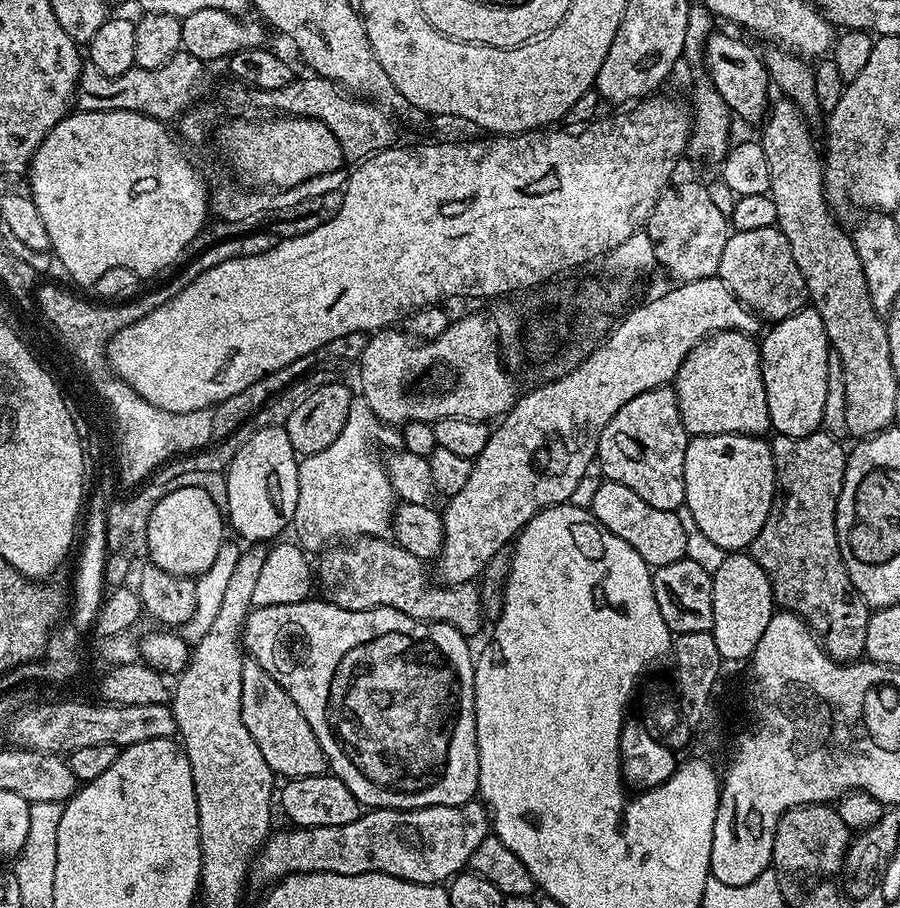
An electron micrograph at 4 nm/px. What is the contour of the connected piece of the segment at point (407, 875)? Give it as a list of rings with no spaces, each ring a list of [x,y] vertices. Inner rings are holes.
[[[469,802],[463,807],[451,808],[445,804],[432,804],[428,808],[420,808],[417,812],[399,812],[396,808],[376,808],[373,812],[365,811],[354,822],[350,822],[346,826],[318,826],[317,828],[301,828],[292,826],[288,831],[288,844],[284,844],[282,849],[282,868],[284,875],[291,876],[298,872],[329,872],[330,874],[342,874],[343,876],[357,876],[358,874],[370,874],[377,872],[378,874],[386,874],[394,878],[402,878],[409,880],[415,884],[438,884],[443,885],[445,882],[451,881],[452,877],[465,871],[470,854],[474,854],[474,850],[480,845],[484,837],[490,832],[490,813],[483,803]]]

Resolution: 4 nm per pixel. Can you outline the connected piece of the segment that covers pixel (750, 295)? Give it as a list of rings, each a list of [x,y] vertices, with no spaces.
[[[776,226],[731,233],[725,249],[722,250],[717,277],[723,281],[741,304],[761,319],[763,317],[768,319],[768,322],[784,320],[799,312],[808,302],[808,287],[805,285],[804,275],[798,270],[788,238]]]

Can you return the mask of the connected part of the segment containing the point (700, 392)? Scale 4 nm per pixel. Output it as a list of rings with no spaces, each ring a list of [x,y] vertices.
[[[733,330],[715,331],[697,341],[684,356],[676,374],[676,405],[689,437],[765,435],[771,429],[766,386],[760,369],[760,349],[751,335]]]

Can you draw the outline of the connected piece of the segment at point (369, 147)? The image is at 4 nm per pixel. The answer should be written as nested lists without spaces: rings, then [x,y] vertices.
[[[308,74],[305,80],[293,78],[289,84],[271,89],[270,96],[273,96],[271,99],[277,109],[288,114],[311,114],[326,126],[330,126],[332,132],[340,132],[338,143],[342,146],[345,161],[366,160],[369,156],[375,156],[376,153],[384,151],[393,143],[392,124],[380,113],[383,111],[379,107],[345,94],[325,76]]]

